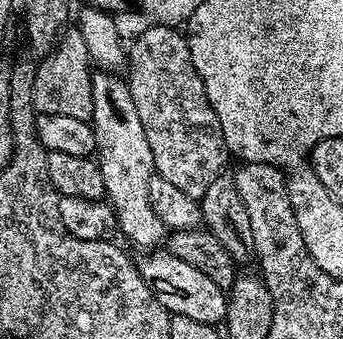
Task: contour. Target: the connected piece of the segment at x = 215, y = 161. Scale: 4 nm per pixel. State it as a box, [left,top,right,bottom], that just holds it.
[129,25,228,200]

